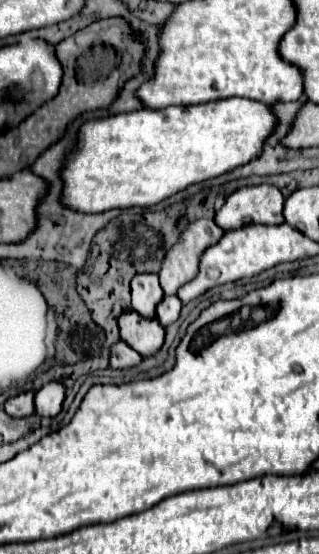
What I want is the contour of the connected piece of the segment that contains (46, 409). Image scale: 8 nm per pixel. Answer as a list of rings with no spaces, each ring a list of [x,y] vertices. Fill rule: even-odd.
[[[58,380],[48,382],[44,388],[40,388],[36,392],[36,398],[34,398],[36,414],[40,414],[40,416],[56,416],[62,410],[64,394],[66,394],[66,388],[64,388],[62,382],[58,382]]]

